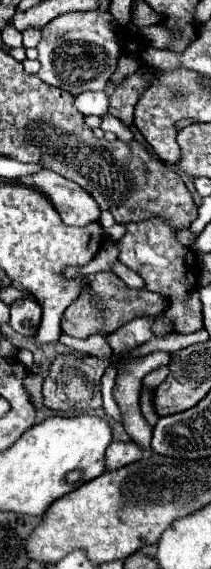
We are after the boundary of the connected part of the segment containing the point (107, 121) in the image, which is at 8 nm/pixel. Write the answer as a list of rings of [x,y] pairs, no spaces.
[[[104,114],[104,116],[102,116],[100,128],[102,128],[102,130],[114,132],[114,134],[116,134],[120,140],[124,140],[124,142],[128,142],[128,140],[132,138],[132,132],[130,132],[118,118],[114,118],[112,114]]]

